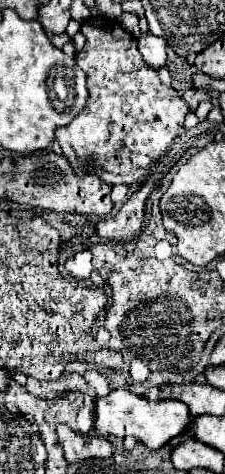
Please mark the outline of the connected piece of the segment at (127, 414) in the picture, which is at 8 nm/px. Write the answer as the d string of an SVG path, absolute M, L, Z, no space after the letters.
M125 388L111 390L105 398L95 400L95 430L101 436L135 436L141 444L145 444L151 450L157 450L165 446L171 438L181 436L191 426L191 414L189 408L183 402L177 400L159 400L151 402L147 398L135 396Z

